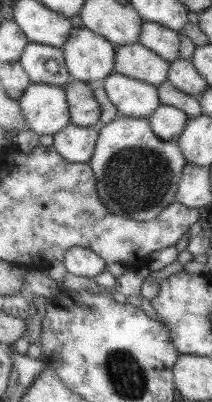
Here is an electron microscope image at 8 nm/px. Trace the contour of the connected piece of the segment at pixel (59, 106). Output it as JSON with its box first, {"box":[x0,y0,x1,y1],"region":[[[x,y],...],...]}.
{"box":[17,82,70,136],"region":[[[31,82],[17,101],[25,128],[38,135],[53,136],[70,123],[65,90],[60,86]]]}

